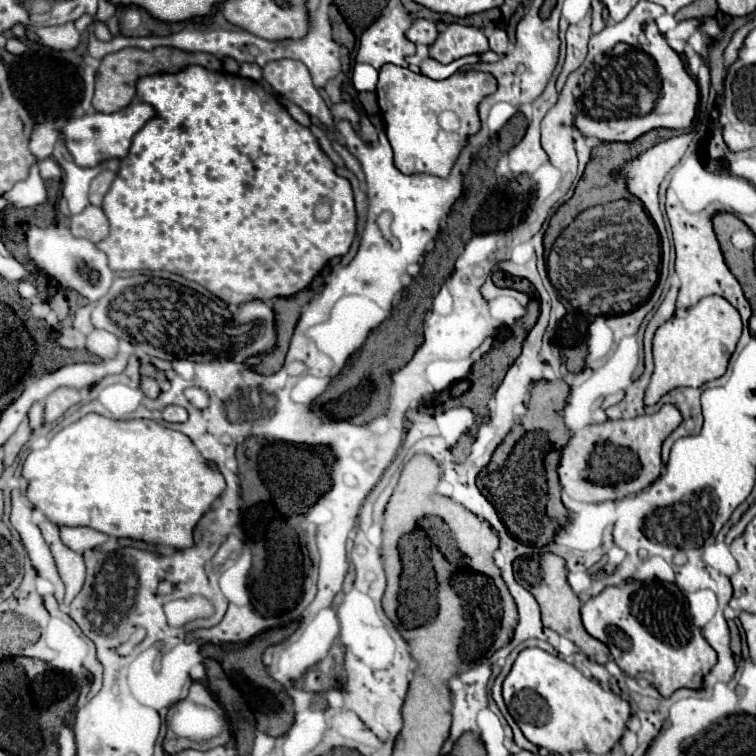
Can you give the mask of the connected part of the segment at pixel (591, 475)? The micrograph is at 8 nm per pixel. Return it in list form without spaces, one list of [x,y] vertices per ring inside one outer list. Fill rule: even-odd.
[[[665,404],[653,416],[637,416],[631,420],[607,420],[603,424],[585,426],[583,430],[575,432],[569,444],[563,448],[561,454],[561,468],[559,480],[563,490],[579,502],[605,502],[605,500],[621,500],[627,494],[637,494],[647,488],[661,472],[661,444],[663,440],[681,424],[681,412],[673,404]]]

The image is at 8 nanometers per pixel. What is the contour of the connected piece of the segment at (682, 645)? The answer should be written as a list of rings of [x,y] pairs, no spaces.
[[[651,580],[651,582],[625,582],[623,586],[607,586],[601,594],[593,596],[581,606],[581,616],[585,630],[593,638],[607,644],[617,666],[629,676],[645,678],[651,686],[657,688],[657,692],[663,698],[669,698],[679,688],[701,690],[703,678],[717,662],[717,652],[703,638],[701,628],[693,624],[687,598],[675,584]]]

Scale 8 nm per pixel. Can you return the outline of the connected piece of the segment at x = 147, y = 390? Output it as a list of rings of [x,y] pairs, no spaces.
[[[141,378],[141,384],[139,384],[139,388],[143,390],[143,394],[147,396],[147,398],[157,398],[159,396],[159,384],[153,380],[153,378]]]

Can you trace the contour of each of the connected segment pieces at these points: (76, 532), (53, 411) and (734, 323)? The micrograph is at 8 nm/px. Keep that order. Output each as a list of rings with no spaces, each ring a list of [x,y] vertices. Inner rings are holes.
[[[61,528],[61,540],[67,548],[83,554],[85,550],[101,546],[107,536],[93,528]]]
[[[57,388],[45,402],[45,422],[55,422],[77,402],[81,402],[81,392],[79,390]]]
[[[705,296],[687,314],[687,318],[673,316],[661,328],[657,328],[653,338],[653,358],[655,372],[645,392],[645,404],[653,406],[661,396],[679,388],[693,386],[699,388],[725,374],[731,354],[741,338],[743,322],[737,308],[723,296]]]

